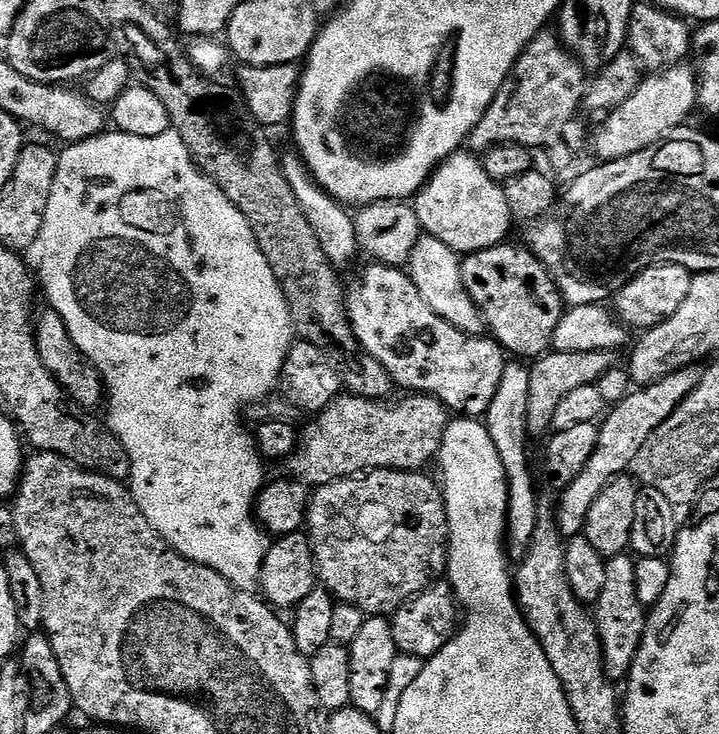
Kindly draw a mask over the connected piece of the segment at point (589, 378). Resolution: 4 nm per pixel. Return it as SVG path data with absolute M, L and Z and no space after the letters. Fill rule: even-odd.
M555 350L539 357L531 365L530 396L528 412L529 437L543 437L549 431L554 422L554 409L570 394L570 390L578 390L578 386L590 386L596 384L606 370L617 367L617 353L615 351L591 350L585 353L562 353Z

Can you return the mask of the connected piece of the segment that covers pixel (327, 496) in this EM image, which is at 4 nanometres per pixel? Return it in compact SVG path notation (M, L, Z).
M378 468L355 478L321 484L308 501L306 535L312 542L318 580L342 604L364 612L365 617L391 617L413 596L441 579L448 566L448 515L441 485L423 471L403 472Z

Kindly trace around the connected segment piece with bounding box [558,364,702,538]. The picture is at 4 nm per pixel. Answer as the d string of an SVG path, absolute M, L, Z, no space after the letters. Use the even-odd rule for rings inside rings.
M691 364L674 374L666 374L666 378L658 382L637 387L629 392L626 398L622 398L622 402L607 409L606 415L598 424L598 446L594 446L590 462L586 462L582 474L578 474L578 478L574 478L574 482L570 482L570 486L566 486L559 493L558 523L560 533L565 538L583 533L586 514L590 514L590 506L594 506L598 494L602 494L602 490L610 486L615 476L623 476L631 469L634 458L638 458L638 450L642 450L646 438L650 438L650 434L658 430L658 426L662 426L662 422L666 422L666 418L670 418L674 410L678 410L681 402L698 386L701 375L701 365Z

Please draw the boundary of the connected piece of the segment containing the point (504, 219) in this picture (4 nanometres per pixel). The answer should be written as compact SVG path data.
M467 150L447 156L420 187L414 207L421 229L427 235L446 242L450 250L467 254L490 250L505 243L514 227L510 202L506 202L504 185L486 174L481 157Z

